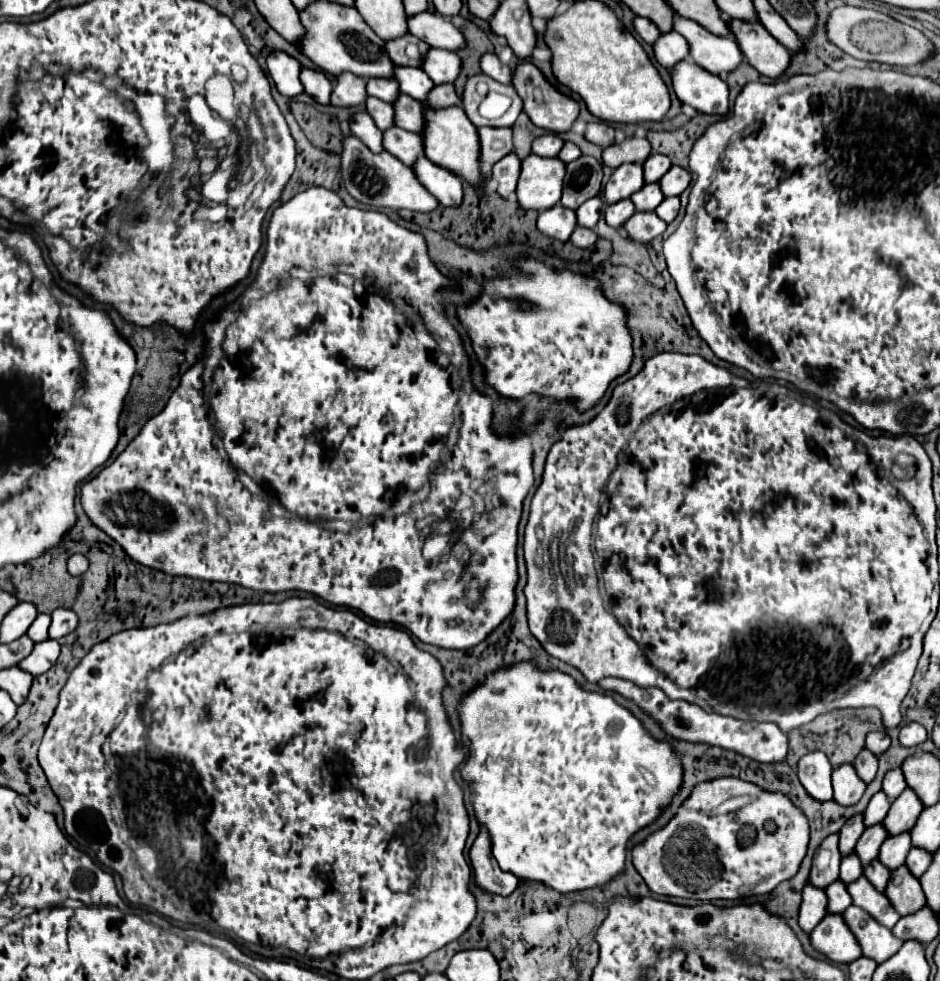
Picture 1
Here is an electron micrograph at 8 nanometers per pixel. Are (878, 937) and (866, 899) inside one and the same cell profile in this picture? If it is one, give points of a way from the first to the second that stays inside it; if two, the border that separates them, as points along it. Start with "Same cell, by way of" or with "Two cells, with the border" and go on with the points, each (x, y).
Two cells, with the border (853, 905), (868, 912), (883, 927), (891, 929)

